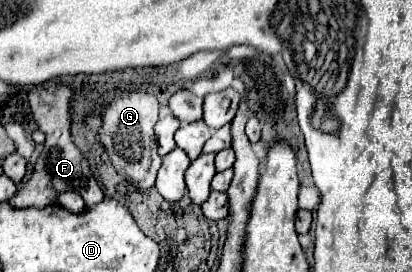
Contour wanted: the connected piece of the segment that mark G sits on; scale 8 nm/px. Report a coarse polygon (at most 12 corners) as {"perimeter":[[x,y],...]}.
{"perimeter":[[120,92],[98,138],[116,172],[152,188],[158,100]]}

